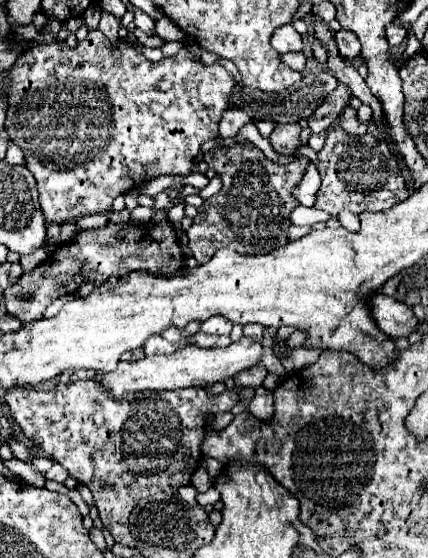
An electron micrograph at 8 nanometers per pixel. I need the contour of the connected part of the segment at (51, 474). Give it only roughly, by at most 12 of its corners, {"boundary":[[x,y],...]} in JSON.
{"boundary":[[54,464],[45,474],[47,480],[64,483],[69,477],[66,469]]}

